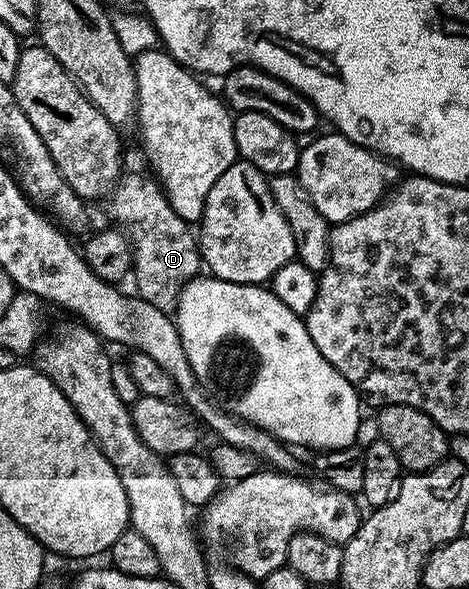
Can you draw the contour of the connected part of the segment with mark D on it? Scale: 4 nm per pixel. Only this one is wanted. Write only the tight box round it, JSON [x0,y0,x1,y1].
[107,175,201,315]

